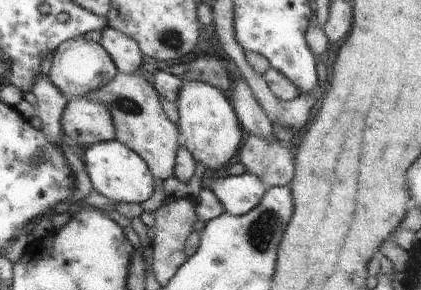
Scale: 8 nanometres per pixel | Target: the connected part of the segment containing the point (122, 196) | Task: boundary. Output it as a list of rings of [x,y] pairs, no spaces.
[[[114,140],[90,145],[84,149],[81,158],[92,181],[94,191],[102,196],[115,202],[128,202],[128,204],[142,204],[152,196],[156,179],[148,165],[138,154],[121,142]]]

